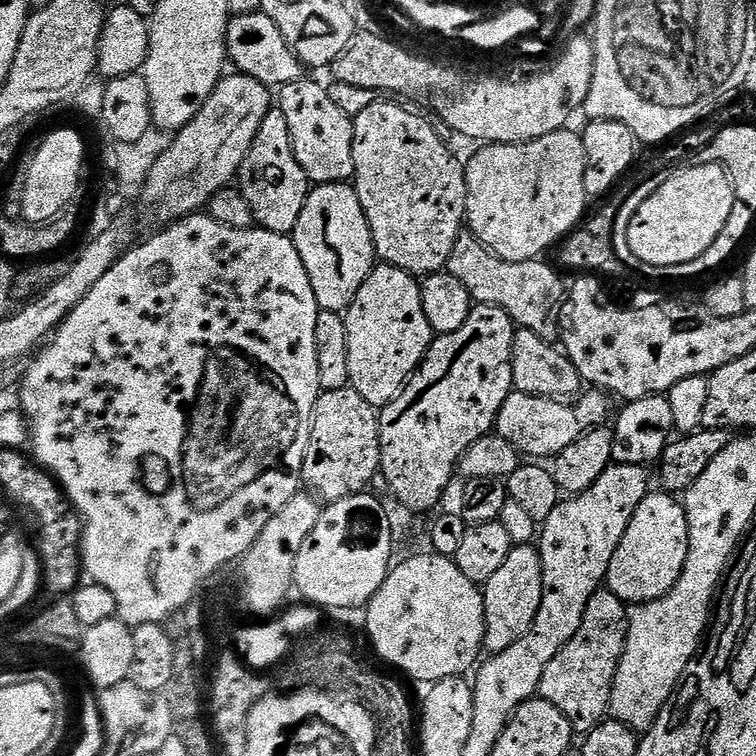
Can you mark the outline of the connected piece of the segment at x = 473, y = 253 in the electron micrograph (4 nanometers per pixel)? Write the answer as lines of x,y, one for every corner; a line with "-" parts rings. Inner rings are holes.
464,230
454,242
454,250
450,250
446,270
466,286
476,304
498,306
510,314
513,324
552,342
558,336
558,313
566,293
560,281
561,273
544,262
540,258
522,262
503,260
492,255
492,251
484,247
471,231

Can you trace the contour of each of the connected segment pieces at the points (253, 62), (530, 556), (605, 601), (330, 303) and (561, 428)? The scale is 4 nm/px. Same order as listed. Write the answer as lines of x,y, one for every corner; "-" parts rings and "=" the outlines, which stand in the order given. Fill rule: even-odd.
263,10
241,12
229,19
226,30
226,50
227,59
237,73
257,79
271,90
279,90
290,82
305,79
305,64
294,54
286,38
282,38
282,30
274,26
274,18
270,18
=
517,544
506,554
506,562
490,579
482,585
484,594
484,627
483,651
495,654
510,650
518,638
525,636
538,618
542,606
542,558
539,547
532,544
=
607,590
596,592
586,606
578,634
574,634
574,638
570,638
570,642
566,642
566,646
554,654
550,666
546,666
540,679
539,695
546,702
558,706
562,714
566,714
573,733
592,732
609,715
614,674
626,646
627,633
628,608
624,601
=
348,182
313,187
290,235
302,258
302,266
306,266
306,274
310,274
310,286
314,286
314,298
320,309
347,313
378,260
355,187
=
513,390
506,402
502,402
502,410
498,410
495,435
506,438
506,442
510,442
510,446
517,448
525,457
554,458
559,452
566,450
566,446
570,446
570,442
577,440
583,432
601,427
607,421
604,419
608,416
609,393
599,390
586,392
575,401
576,405
572,405
572,402
565,402
560,398
535,396

